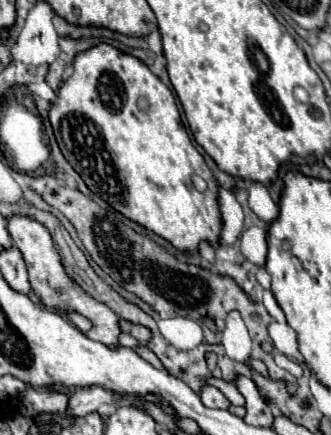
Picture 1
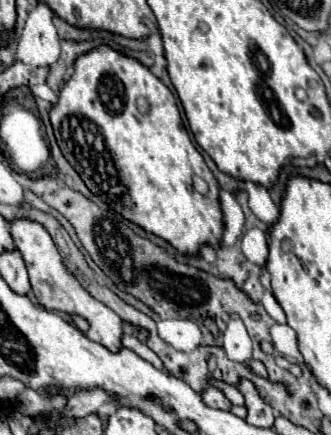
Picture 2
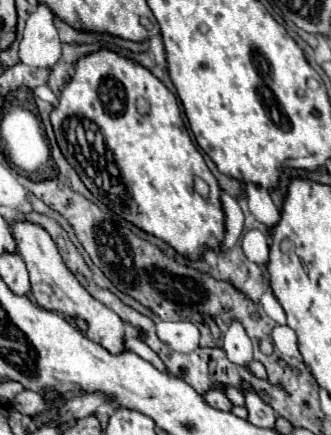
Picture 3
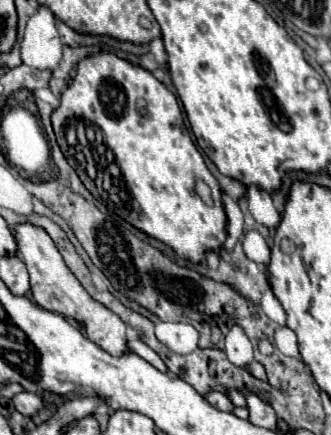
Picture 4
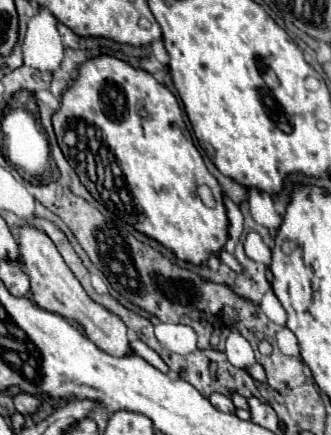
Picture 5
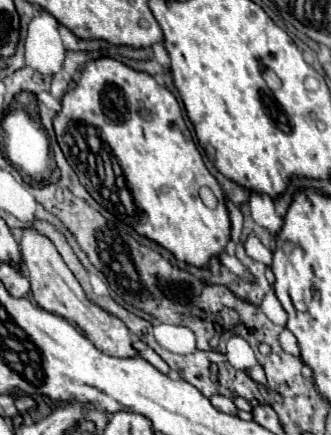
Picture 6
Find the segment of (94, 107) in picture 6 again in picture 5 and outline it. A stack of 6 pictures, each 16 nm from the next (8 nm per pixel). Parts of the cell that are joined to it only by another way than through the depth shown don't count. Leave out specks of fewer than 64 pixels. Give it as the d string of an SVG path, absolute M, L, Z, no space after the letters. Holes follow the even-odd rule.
M98 56L84 62L78 78L62 96L62 108L52 118L58 144L76 170L80 182L100 204L112 214L134 226L140 234L160 242L176 254L176 258L202 266L212 254L220 254L228 240L228 214L224 192L216 178L208 172L202 154L198 152L190 130L184 124L182 110L174 94L156 82L144 70L136 70L114 56ZM206 184L216 196L216 208L204 206L198 198L198 186Z

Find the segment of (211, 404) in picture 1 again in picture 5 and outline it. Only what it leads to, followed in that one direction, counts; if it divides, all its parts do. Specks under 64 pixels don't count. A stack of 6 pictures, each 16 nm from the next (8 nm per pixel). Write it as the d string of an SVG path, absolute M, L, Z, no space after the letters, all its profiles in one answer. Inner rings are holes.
M210 396L208 400L210 400L210 404L212 404L214 408L218 408L218 410L222 410L222 412L228 412L228 414L234 414L234 412L236 412L236 406L234 406L232 400L226 398L226 396Z

